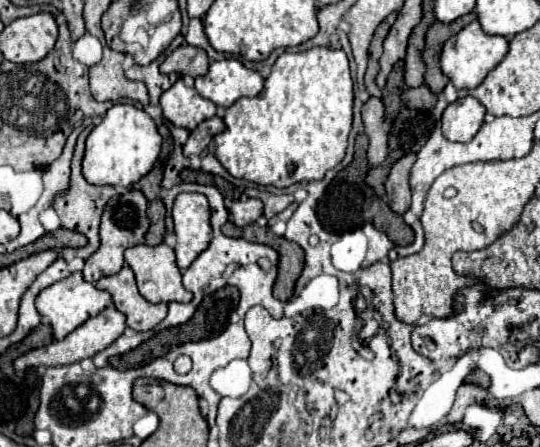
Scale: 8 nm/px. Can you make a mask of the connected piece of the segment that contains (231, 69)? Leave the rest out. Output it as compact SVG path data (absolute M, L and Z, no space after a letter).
M238 60L212 62L208 74L196 78L198 94L220 108L232 106L242 96L258 96L262 86L262 76Z

